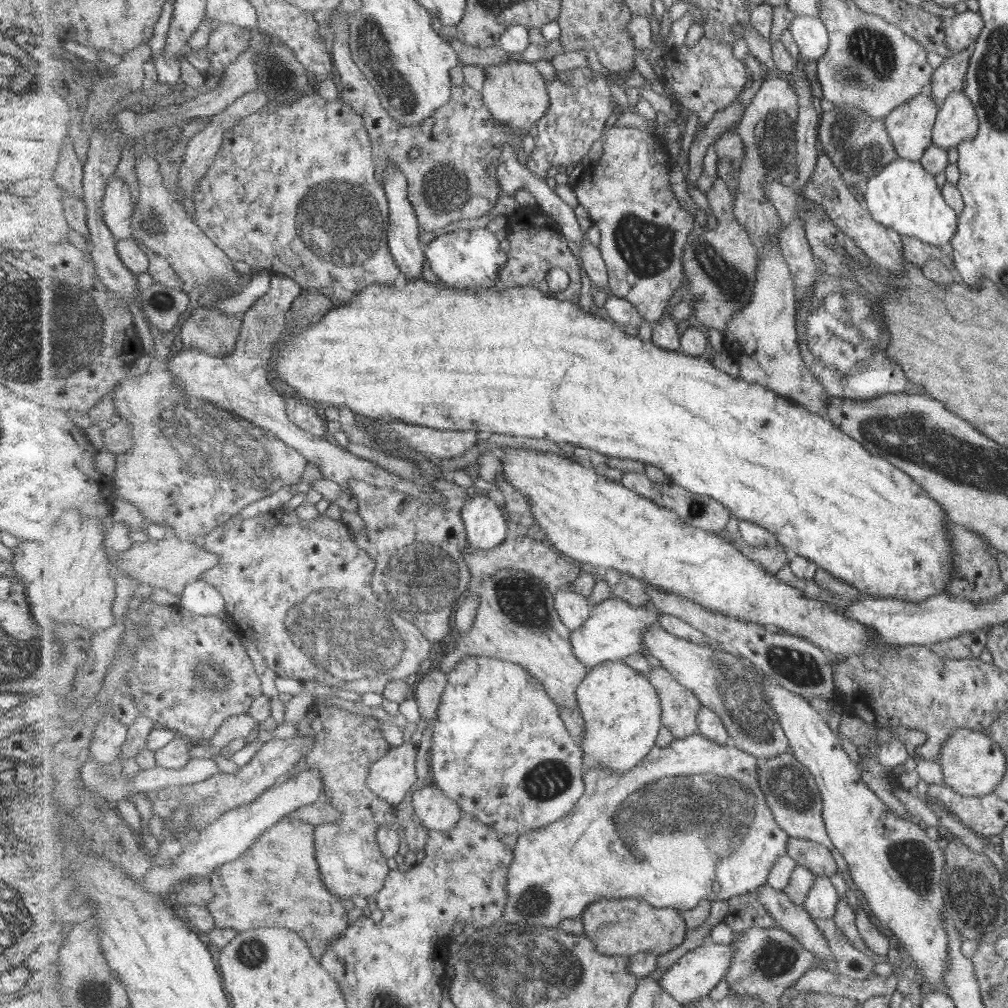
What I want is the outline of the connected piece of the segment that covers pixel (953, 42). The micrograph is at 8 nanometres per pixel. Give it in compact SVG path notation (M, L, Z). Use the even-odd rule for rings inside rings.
M963 7L955 12L944 27L945 43L949 47L949 54L959 53L969 45L975 44L983 26L984 19L977 12Z

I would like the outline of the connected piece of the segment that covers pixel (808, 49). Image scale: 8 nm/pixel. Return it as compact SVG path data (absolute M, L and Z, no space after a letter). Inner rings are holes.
M797 15L790 26L802 60L819 60L828 52L828 27L817 15Z

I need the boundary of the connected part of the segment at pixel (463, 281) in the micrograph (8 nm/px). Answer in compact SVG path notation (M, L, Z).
M487 227L454 230L439 235L424 247L431 271L441 283L456 290L497 288L500 271L509 262L508 252L501 250L501 241Z

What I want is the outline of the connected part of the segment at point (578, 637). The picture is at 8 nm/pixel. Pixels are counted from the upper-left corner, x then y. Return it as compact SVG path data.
M615 597L607 598L592 608L592 614L585 625L572 632L573 653L589 670L610 661L625 661L629 656L644 652L644 631L650 626L659 626L663 616L651 604L632 606Z

